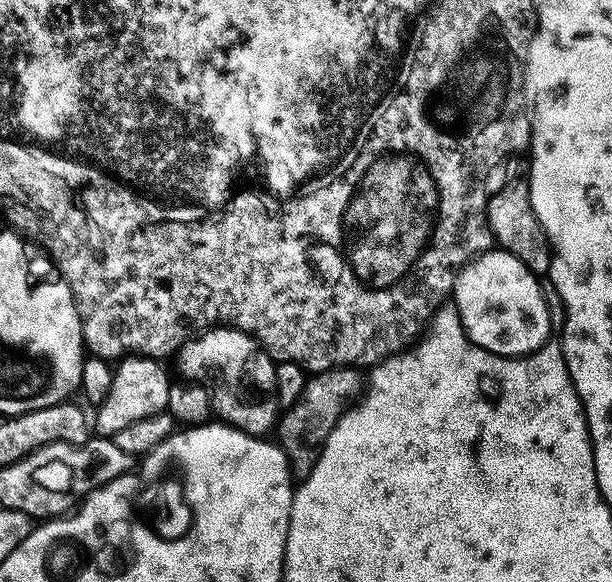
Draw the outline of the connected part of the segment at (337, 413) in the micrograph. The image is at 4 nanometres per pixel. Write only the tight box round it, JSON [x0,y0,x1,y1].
[277,366,365,478]

